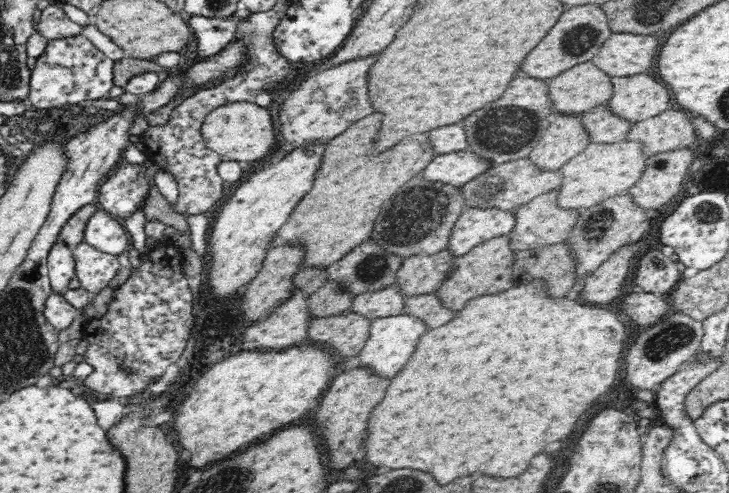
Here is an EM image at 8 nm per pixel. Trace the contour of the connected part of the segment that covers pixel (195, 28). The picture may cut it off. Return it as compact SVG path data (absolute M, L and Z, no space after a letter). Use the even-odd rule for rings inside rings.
M192 16L189 27L198 39L196 44L196 61L214 60L216 54L224 52L230 45L234 34L236 17L218 20L217 18L200 18Z

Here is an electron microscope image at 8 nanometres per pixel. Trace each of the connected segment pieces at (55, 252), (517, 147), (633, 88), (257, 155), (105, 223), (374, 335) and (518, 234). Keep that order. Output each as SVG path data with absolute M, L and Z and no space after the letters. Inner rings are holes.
M58 242L50 251L47 269L52 293L64 297L70 288L70 281L77 277L73 249Z
M520 76L512 82L512 86L502 98L486 104L482 110L468 116L468 120L464 122L468 148L494 161L495 164L528 157L555 113L554 101L550 97L549 80Z
M652 71L613 77L614 94L609 101L610 107L630 119L632 124L677 107L672 90Z
M248 101L215 108L206 116L201 133L207 147L224 157L225 161L258 162L273 154L279 145L276 126L268 108L256 103L250 104Z
M102 210L90 218L86 226L85 242L112 256L122 256L132 248L131 237L121 220Z
M404 312L392 316L374 317L371 324L371 336L366 340L358 354L361 364L372 365L378 371L394 376L412 358L412 354L416 352L416 346L420 342L420 336L428 330L428 321L414 313Z
M560 188L535 196L530 202L518 206L516 210L517 227L509 232L512 236L512 248L516 252L531 250L550 243L559 243L569 238L580 220L580 212L583 210L560 205L558 196L560 196Z

